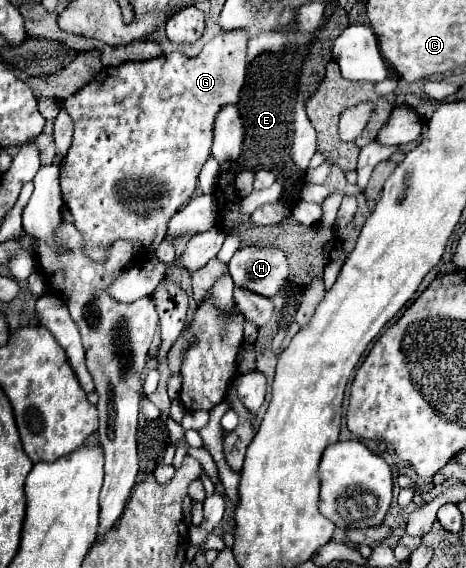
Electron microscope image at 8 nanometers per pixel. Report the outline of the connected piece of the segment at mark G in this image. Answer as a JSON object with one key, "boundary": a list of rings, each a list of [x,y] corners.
{"boundary":[[[220,32],[214,40],[210,40],[202,48],[202,52],[196,58],[188,58],[182,52],[170,52],[170,54],[162,54],[162,56],[142,60],[142,62],[124,62],[120,66],[114,66],[114,68],[104,68],[98,76],[94,76],[94,80],[90,80],[90,84],[86,84],[86,88],[80,88],[74,96],[70,96],[70,100],[66,100],[62,104],[62,108],[70,114],[72,122],[74,122],[72,146],[70,146],[68,154],[64,156],[62,164],[60,164],[62,198],[64,198],[66,208],[74,216],[74,226],[86,238],[86,254],[92,260],[102,260],[106,256],[110,244],[114,240],[120,240],[120,238],[122,240],[134,240],[134,242],[142,244],[142,248],[146,248],[148,252],[156,252],[158,244],[166,238],[170,218],[192,198],[192,194],[196,190],[198,174],[200,174],[202,166],[206,164],[206,160],[210,158],[212,130],[214,130],[216,114],[226,104],[236,104],[238,98],[240,98],[240,90],[242,90],[244,80],[246,80],[246,42],[248,42],[246,32]]]}

